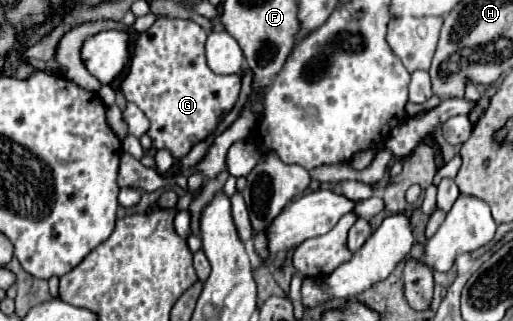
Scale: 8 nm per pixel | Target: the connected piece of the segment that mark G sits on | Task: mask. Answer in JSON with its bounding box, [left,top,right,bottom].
[121,18,241,158]

